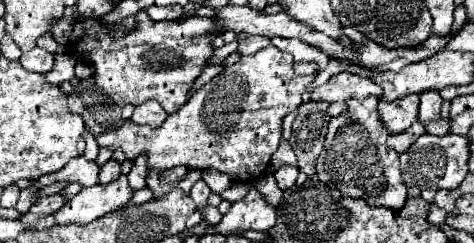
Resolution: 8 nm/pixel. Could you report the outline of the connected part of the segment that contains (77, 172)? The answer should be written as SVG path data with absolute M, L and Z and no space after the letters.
M77 156L73 158L63 170L55 172L55 174L47 174L47 176L41 176L39 180L33 180L33 188L45 188L53 182L59 182L59 180L69 180L69 182L81 182L85 186L95 186L99 184L99 170L101 166L95 164L95 162L89 162L85 160L83 156Z

